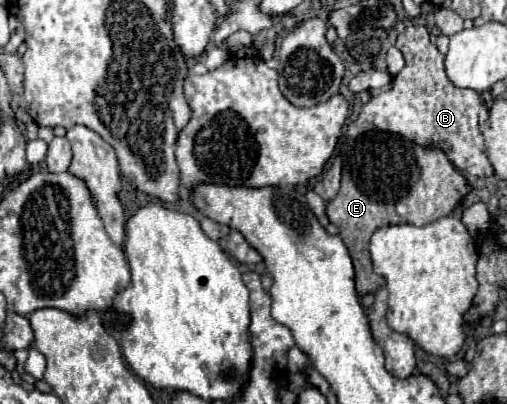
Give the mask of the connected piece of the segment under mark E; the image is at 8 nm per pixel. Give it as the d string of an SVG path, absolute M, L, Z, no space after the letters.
M366 132L356 138L352 152L344 160L342 168L342 188L334 200L328 202L326 214L332 224L340 228L340 238L350 250L354 270L356 270L356 292L360 296L374 294L378 288L386 284L386 280L374 272L372 262L370 262L370 252L368 252L368 242L370 234L374 230L388 226L388 224L414 224L414 226L424 226L430 224L438 218L448 216L462 200L464 196L472 190L468 180L452 166L452 162L446 158L444 150L438 148L428 148L420 146L416 142L410 142L408 138L392 132Z

